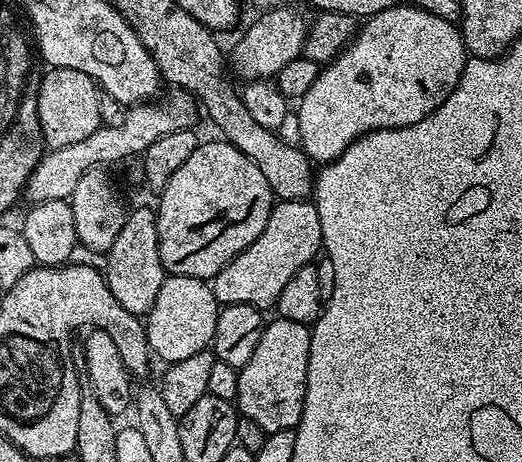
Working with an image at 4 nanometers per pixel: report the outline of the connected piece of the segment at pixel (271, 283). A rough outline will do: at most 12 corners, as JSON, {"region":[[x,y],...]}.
{"region":[[279,200],[213,278],[217,302],[260,310],[323,247],[314,203]]}

